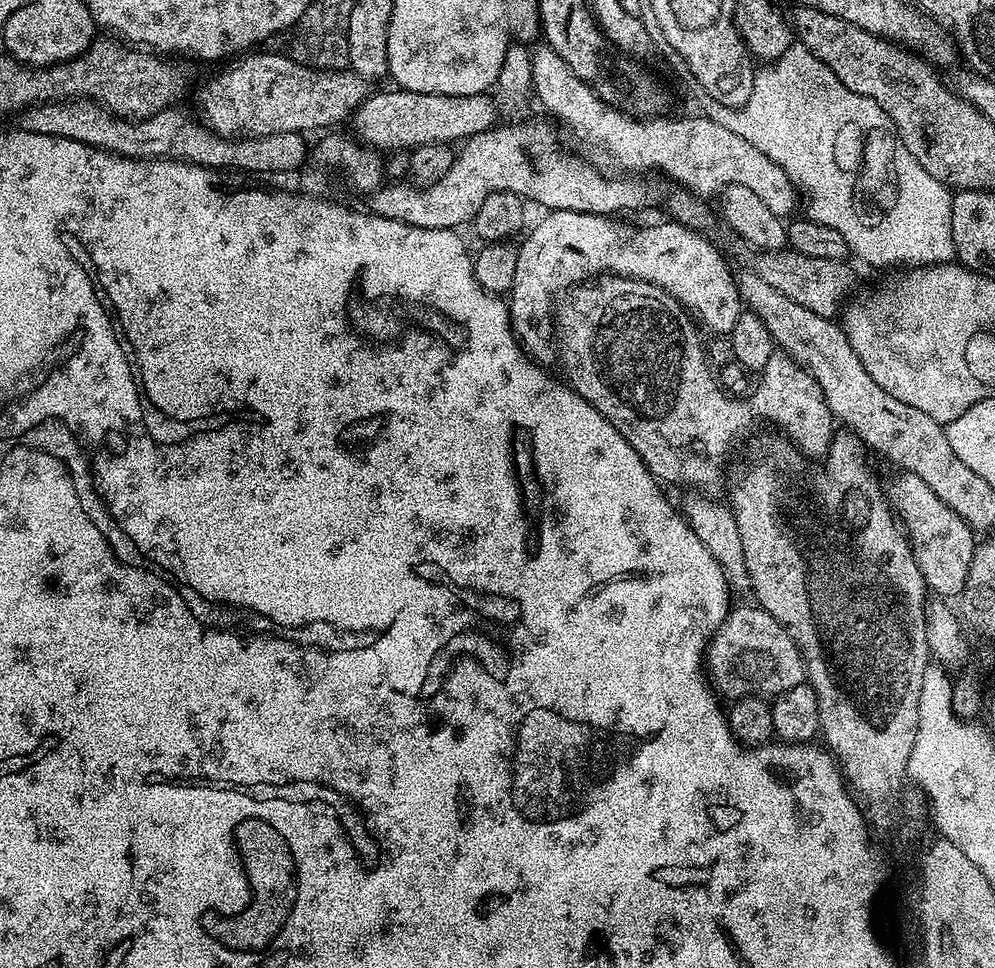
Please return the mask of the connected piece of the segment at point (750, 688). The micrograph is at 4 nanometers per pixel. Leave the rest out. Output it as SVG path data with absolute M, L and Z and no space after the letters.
M733 607L725 618L722 626L716 631L708 642L706 649L706 672L716 685L715 691L721 697L729 696L729 701L741 700L744 696L758 696L761 698L775 698L805 683L806 673L804 661L800 653L800 646L796 640L780 625L774 617L764 608Z

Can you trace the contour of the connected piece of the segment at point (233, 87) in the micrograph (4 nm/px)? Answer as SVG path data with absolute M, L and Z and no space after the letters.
M264 50L255 51L258 53L256 53L254 56L245 55L243 58L240 58L240 59L245 58L245 60L238 61L237 64L233 66L233 68L228 68L225 70L225 72L220 72L217 74L217 76L210 77L209 80L205 82L204 89L202 89L200 92L200 108L202 111L204 111L204 116L202 115L203 123L207 125L207 127L211 128L213 132L216 132L220 136L227 136L229 138L259 138L261 136L273 136L274 134L282 134L283 132L299 132L301 134L309 134L308 132L314 131L315 128L328 128L324 130L332 130L332 129L335 129L335 128L332 128L335 126L335 124L340 124L343 122L343 120L345 123L345 121L347 121L349 117L351 117L352 113L355 112L357 108L359 108L363 100L367 99L367 97L370 95L369 85L366 83L364 77L360 76L356 72L353 72L351 70L341 70L339 72L324 72L320 68L307 68L305 64L299 64L299 62L292 59L291 55L288 55L285 53L283 56L283 54L280 52L260 52L260 51L264 51Z

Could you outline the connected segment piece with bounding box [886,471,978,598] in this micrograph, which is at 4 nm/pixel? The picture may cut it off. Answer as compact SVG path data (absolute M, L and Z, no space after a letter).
M901 471L896 475L900 476L893 478L892 485L887 485L886 495L908 539L912 541L912 553L924 580L937 597L959 597L967 585L971 560L978 545L977 533L950 506L946 506L946 502L942 502L942 498L938 498L938 494L934 494L934 490L918 478L918 474Z

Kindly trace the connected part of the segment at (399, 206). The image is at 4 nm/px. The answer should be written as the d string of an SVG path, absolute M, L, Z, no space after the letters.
M536 120L533 124L508 124L505 128L493 126L482 134L469 136L463 141L464 148L455 153L452 165L440 178L427 186L415 183L388 184L371 193L371 211L382 218L390 218L394 222L406 222L419 228L459 229L459 224L467 225L478 214L478 206L490 198L495 192L512 192L518 197L533 200L541 204L544 210L574 210L575 212L594 212L597 214L620 214L623 208L644 208L647 204L656 204L664 196L664 188L652 178L637 178L632 174L620 174L617 180L603 176L596 168L591 168L584 160L576 156L567 156L556 141L556 132L548 124Z

